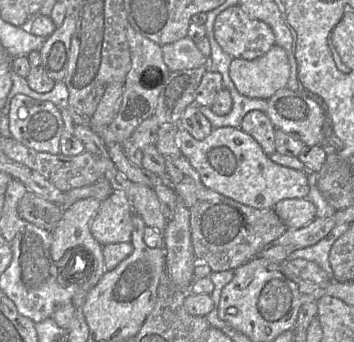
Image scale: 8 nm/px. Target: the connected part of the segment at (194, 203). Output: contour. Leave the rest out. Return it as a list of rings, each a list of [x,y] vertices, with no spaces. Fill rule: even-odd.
[[[183,155],[164,157],[169,184],[190,212],[191,239],[196,260],[205,261],[212,272],[234,271],[256,257],[266,245],[288,229],[273,208],[249,207],[207,188]]]

